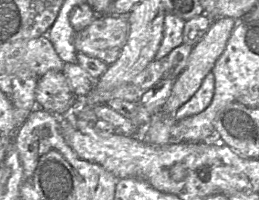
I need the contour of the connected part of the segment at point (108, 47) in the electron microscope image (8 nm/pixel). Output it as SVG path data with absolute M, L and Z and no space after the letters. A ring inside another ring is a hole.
M96 16L89 26L75 32L74 46L77 52L111 65L119 58L128 33L128 16Z

